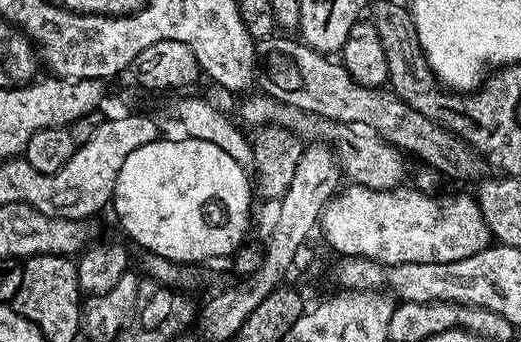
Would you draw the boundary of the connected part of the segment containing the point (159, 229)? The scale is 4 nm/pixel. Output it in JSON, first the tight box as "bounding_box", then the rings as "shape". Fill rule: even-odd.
{"bounding_box":[113,136,253,264],"shape":[[[180,136],[180,138],[167,138],[157,142],[150,142],[141,148],[137,148],[137,152],[133,152],[125,159],[125,164],[121,164],[121,172],[115,181],[115,196],[113,199],[113,207],[115,206],[115,214],[119,217],[119,222],[123,225],[123,230],[136,242],[139,246],[144,246],[147,254],[156,254],[157,256],[165,256],[170,262],[178,262],[180,264],[188,264],[187,262],[201,262],[203,264],[206,258],[223,258],[234,255],[248,237],[247,225],[251,222],[251,190],[253,194],[253,182],[249,177],[248,171],[237,160],[233,160],[233,156],[229,156],[229,152],[221,152],[221,148],[217,148],[217,144],[209,144],[209,140],[197,140]]]}

